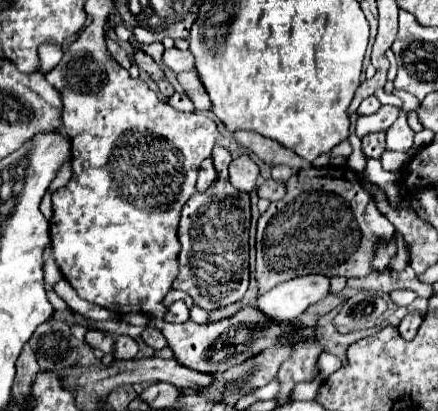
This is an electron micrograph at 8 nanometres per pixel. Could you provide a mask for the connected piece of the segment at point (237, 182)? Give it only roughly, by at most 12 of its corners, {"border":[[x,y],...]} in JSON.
{"border":[[248,155],[230,163],[230,181],[238,191],[256,187],[258,165]]}

